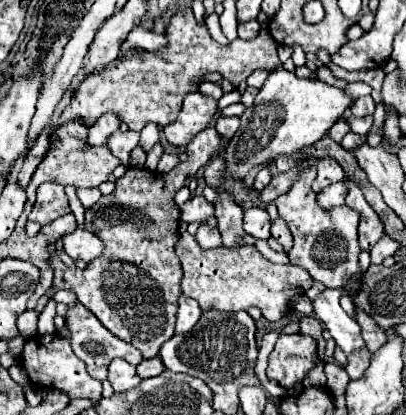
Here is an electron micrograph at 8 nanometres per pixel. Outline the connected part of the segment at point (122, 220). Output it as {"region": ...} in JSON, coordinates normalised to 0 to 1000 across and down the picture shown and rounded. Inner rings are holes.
{"region":[[[431,400],[431,405],[426,405],[421,414],[411,414],[411,419],[372,414],[372,410],[357,410],[357,405],[313,405],[313,414],[308,414],[293,434],[283,434],[283,458],[278,458],[278,467],[268,467],[268,472],[249,472],[244,487],[239,487],[239,492],[219,506],[219,513],[209,518],[209,549],[212,542],[217,545],[214,537],[219,537],[219,545],[224,545],[224,559],[239,564],[239,569],[254,569],[254,588],[259,588],[254,612],[249,612],[239,627],[229,627],[209,651],[170,651],[170,646],[165,646],[145,622],[138,607],[135,586],[128,586],[118,595],[121,607],[128,612],[126,646],[131,646],[131,660],[135,660],[135,670],[131,670],[131,689],[135,689],[135,699],[155,699],[155,694],[180,699],[180,704],[190,708],[195,728],[200,728],[209,742],[219,742],[219,747],[224,747],[224,752],[249,771],[249,781],[254,781],[259,790],[268,790],[268,795],[273,795],[283,810],[293,810],[298,819],[313,819],[318,829],[333,829],[333,839],[342,839],[347,853],[352,853],[357,863],[382,863],[382,858],[392,853],[392,839],[401,834],[401,824],[411,824],[411,819],[431,805],[436,723],[441,723],[441,704],[446,704],[441,680],[446,680],[451,655],[446,655],[441,622],[436,622],[431,607],[426,607],[426,593],[431,593],[431,583],[436,583],[436,573],[441,573],[441,501],[436,501],[436,492],[426,487],[426,472],[431,472],[431,463],[436,463],[441,453],[456,448],[456,434],[461,434],[461,414],[456,414],[451,400]]]}

